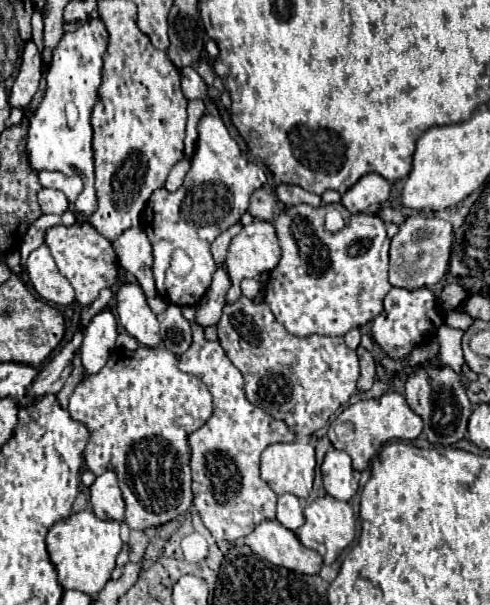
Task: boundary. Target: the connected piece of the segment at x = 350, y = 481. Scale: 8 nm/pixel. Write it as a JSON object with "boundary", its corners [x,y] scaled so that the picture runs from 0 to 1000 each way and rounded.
{"boundary":[[[673,740],[665,747],[665,757],[657,764],[657,787],[661,787],[661,807],[665,813],[686,826],[714,826],[727,810],[731,797],[722,790],[718,757],[686,740]]]}

